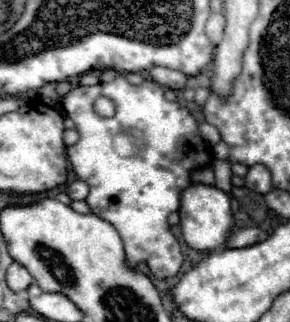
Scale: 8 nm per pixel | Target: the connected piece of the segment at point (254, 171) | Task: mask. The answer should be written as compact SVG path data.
M254 164L248 168L248 174L244 178L244 184L258 192L258 194L266 194L272 190L272 180L270 180L270 172L264 164Z

